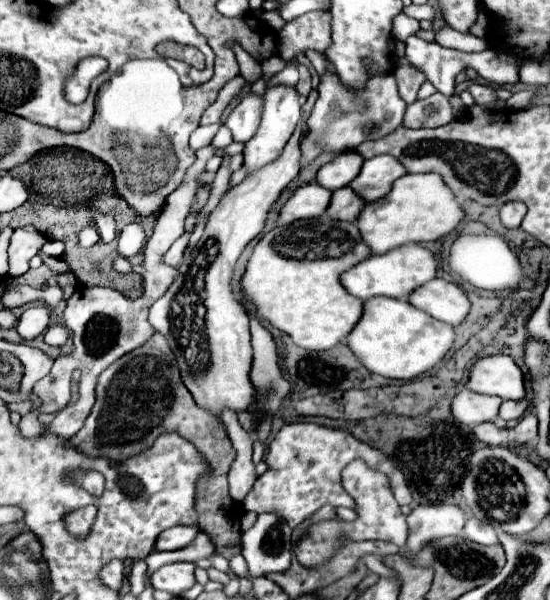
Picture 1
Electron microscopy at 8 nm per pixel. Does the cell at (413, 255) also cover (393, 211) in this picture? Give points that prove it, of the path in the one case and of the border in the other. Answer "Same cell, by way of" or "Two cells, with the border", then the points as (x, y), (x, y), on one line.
Two cells, with the border (370, 254), (380, 255), (386, 253), (387, 251), (390, 251), (391, 249), (401, 247), (401, 245), (420, 244)

